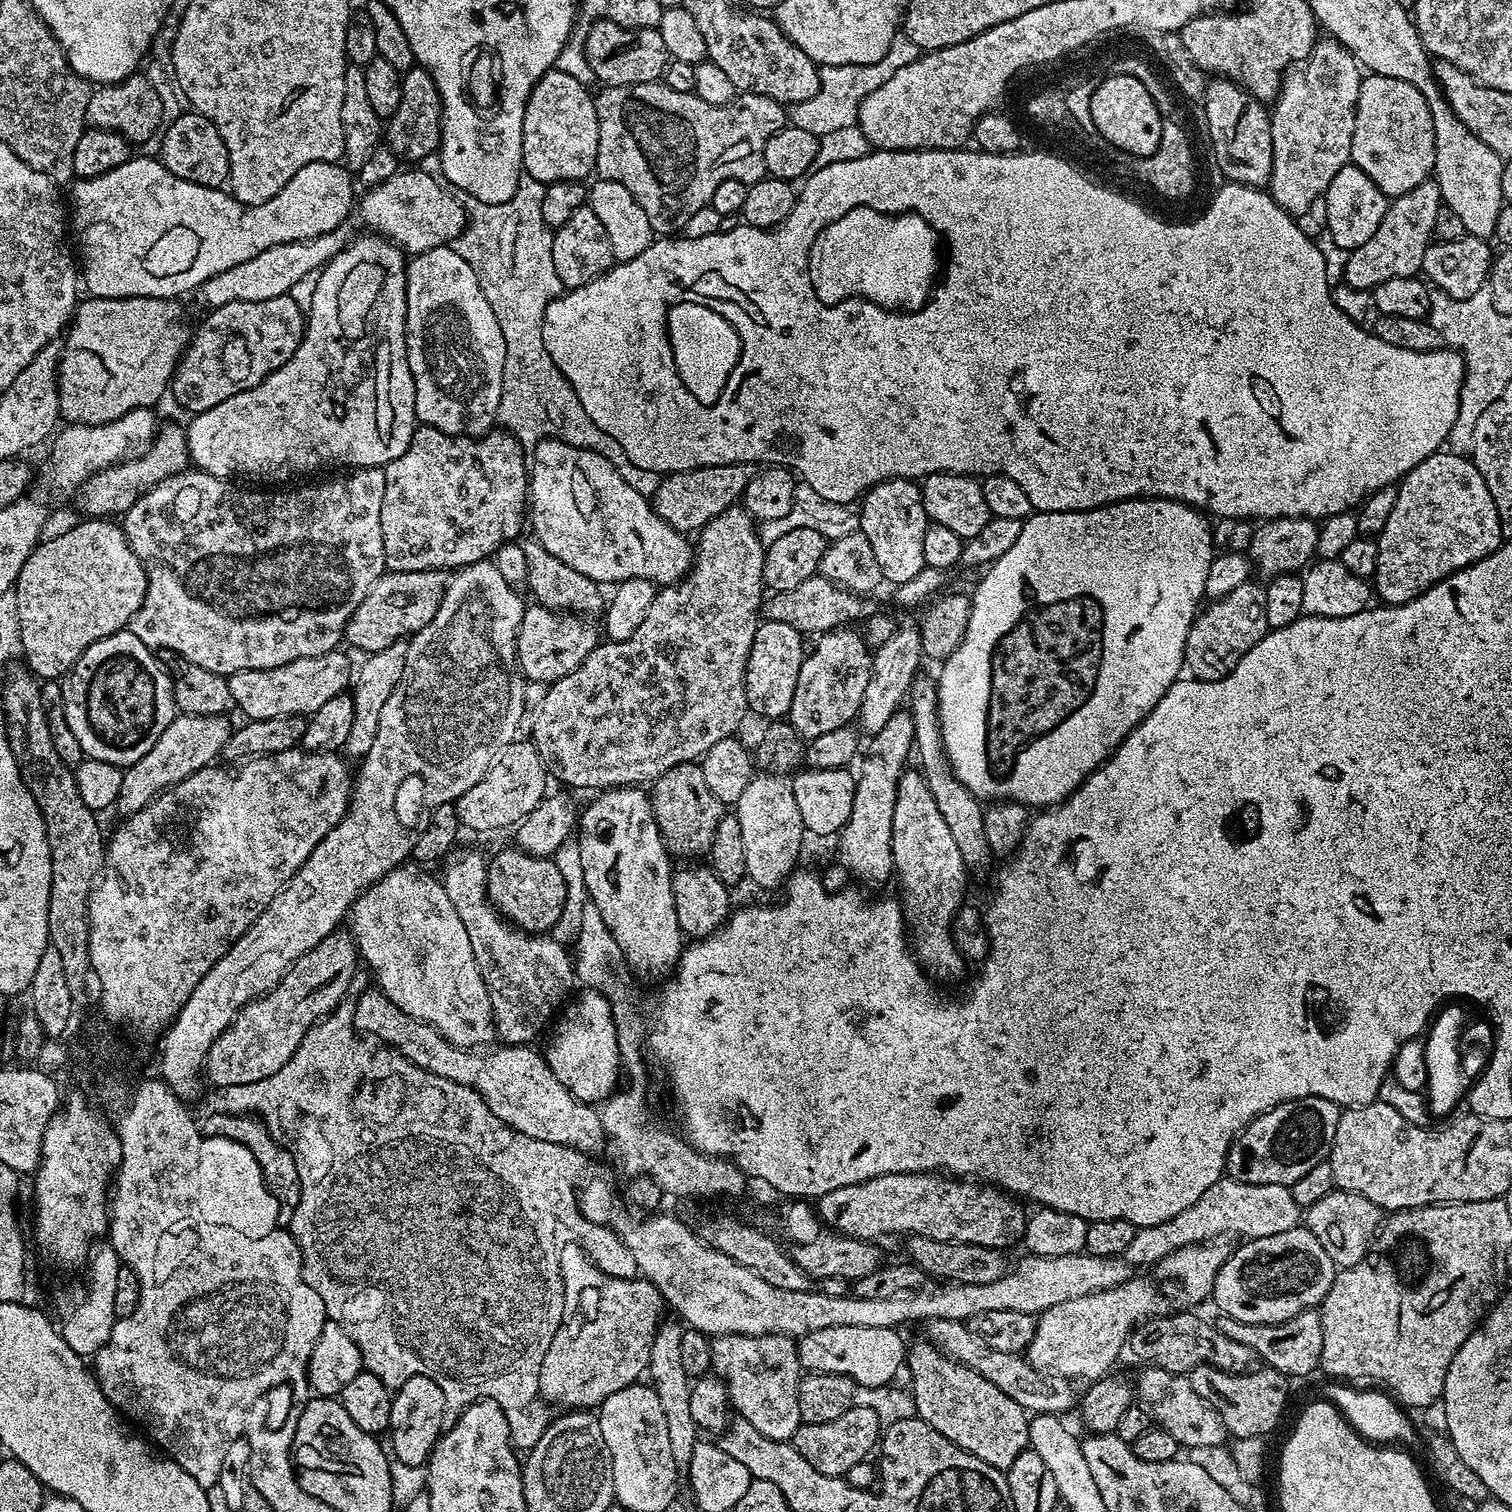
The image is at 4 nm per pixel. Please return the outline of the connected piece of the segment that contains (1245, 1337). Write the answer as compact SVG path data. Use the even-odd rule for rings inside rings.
M1307 1308L1302 1314L1294 1314L1294 1318L1277 1324L1247 1324L1226 1315L1221 1315L1219 1319L1218 1327L1222 1334L1226 1334L1226 1338L1234 1338L1234 1342L1250 1346L1250 1350L1254 1350L1267 1367L1273 1368L1287 1378L1308 1376L1320 1368L1322 1318L1316 1308Z

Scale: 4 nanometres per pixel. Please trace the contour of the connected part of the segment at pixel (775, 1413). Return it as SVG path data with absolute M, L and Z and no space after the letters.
M718 1336L712 1340L711 1371L723 1380L728 1390L728 1402L735 1415L750 1422L758 1434L766 1434L771 1440L791 1441L801 1426L798 1410L798 1390L802 1379L798 1344L790 1336L761 1336L759 1338L729 1338Z

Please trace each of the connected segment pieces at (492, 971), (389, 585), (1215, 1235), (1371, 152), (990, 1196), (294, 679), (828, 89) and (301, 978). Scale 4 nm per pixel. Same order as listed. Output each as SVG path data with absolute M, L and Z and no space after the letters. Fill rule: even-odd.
M468 852L458 857L442 875L442 883L454 910L461 918L462 924L469 935L470 946L473 947L474 960L482 976L483 985L486 986L490 996L492 1013L495 1016L497 1037L508 1046L528 1046L532 1039L549 1027L550 1021L561 1011L564 999L572 988L574 981L574 960L569 949L563 944L554 942L551 935L522 932L519 928L508 923L496 911L487 898L488 867L487 859L476 852Z
M385 571L374 582L366 598L354 610L344 628L343 639L348 640L363 654L386 650L394 642L408 640L422 630L438 614L444 597L446 576L443 571L431 572L389 572Z
M1221 1178L1194 1202L1170 1222L1162 1222L1158 1226L1137 1228L1130 1246L1122 1254L1122 1259L1137 1269L1147 1264L1159 1265L1170 1254L1183 1248L1191 1248L1198 1244L1219 1241L1220 1236L1241 1236L1241 1241L1270 1238L1270 1234L1282 1234L1282 1230L1297 1227L1302 1220L1302 1210L1298 1202L1294 1202L1292 1190L1286 1184L1247 1184Z
M1373 74L1361 79L1350 160L1389 198L1406 194L1406 190L1414 190L1414 186L1433 175L1434 122L1431 121L1426 98L1409 81Z
M899 1172L898 1174L882 1174L881 1176L875 1176L874 1178L870 1178L866 1182L862 1182L861 1184L855 1184L854 1186L842 1186L838 1190L830 1190L826 1194L822 1194L816 1201L816 1208L815 1211L818 1213L820 1211L820 1216L822 1219L825 1220L827 1227L831 1229L831 1231L839 1232L842 1236L849 1236L850 1238L854 1238L855 1240L866 1240L869 1242L876 1242L879 1241L879 1236L901 1236L901 1238L907 1238L909 1236L925 1236L926 1238L938 1238L938 1242L950 1242L953 1240L955 1244L973 1244L974 1246L986 1246L987 1248L999 1248L1001 1250L1008 1250L1008 1247L1011 1244L1019 1245L1021 1241L1024 1239L1024 1222L1026 1219L1026 1211L1024 1212L1024 1208L1022 1205L1023 1203L1017 1202L1009 1193L995 1187L995 1186L985 1186L983 1183L980 1182L969 1182L967 1179L964 1178L953 1178L951 1175L948 1174L941 1174L940 1172Z
M337 650L321 656L298 658L294 662L266 670L238 670L227 677L230 698L238 712L240 708L241 717L249 720L279 716L307 717L326 706L330 698L345 695L346 689L354 680L354 664L352 668L344 650Z
M903 30L897 31L896 37L890 42L890 50L882 54L882 58L873 64L847 64L846 66L823 65L820 68L820 85L810 98L791 105L790 120L795 127L810 130L810 134L821 137L833 130L854 127L860 119L862 102L878 86L882 86L889 78L894 78L902 66L910 66L922 55L922 49L914 46Z
M344 930L333 932L322 942L318 942L318 946L302 954L299 962L293 964L271 990L250 1001L232 1019L232 1027L218 1037L214 1046L210 1046L204 1059L203 1079L207 1083L209 1080L217 1090L223 1090L246 1082L262 1082L262 1078L270 1078L270 1074L276 1074L278 1070L282 1070L283 1066L290 1062L293 1051L296 1051L306 1033L315 1024L331 1016L345 999L344 995L347 994L348 987L356 976L357 960L356 941Z

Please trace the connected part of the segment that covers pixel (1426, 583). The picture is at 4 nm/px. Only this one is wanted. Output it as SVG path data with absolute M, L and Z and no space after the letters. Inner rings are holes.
M1441 450L1430 458L1423 460L1404 475L1398 484L1398 498L1394 498L1394 510L1386 518L1386 526L1375 537L1378 546L1378 562L1374 573L1374 592L1380 596L1385 605L1405 604L1418 598L1430 586L1446 579L1454 572L1461 572L1474 562L1489 556L1502 543L1500 519L1482 482L1482 474L1472 465L1467 455L1457 454L1451 450Z

